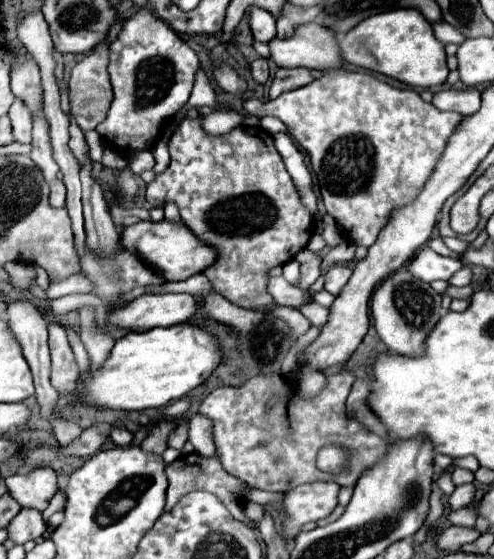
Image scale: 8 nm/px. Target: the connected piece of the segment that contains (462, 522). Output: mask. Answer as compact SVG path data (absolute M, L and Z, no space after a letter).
M468 505L468 507L462 507L462 509L454 511L454 513L448 513L448 521L450 521L452 525L456 525L456 527L474 527L476 515L474 515L472 509L474 509L474 507Z

